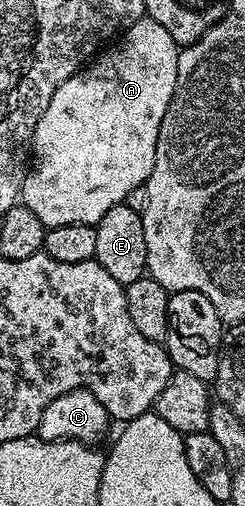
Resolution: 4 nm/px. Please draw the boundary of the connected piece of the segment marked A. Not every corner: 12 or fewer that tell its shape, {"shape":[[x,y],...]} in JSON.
{"shape":[[138,18],[53,92],[22,205],[94,226],[153,172],[180,43]]}

